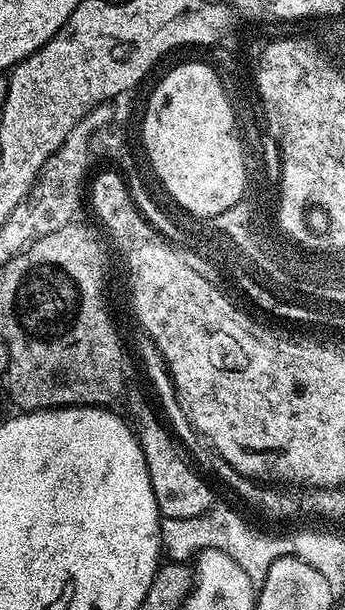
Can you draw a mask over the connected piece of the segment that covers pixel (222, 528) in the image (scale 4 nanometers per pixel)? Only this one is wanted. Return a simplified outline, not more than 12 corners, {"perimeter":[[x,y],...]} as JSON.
{"perimeter":[[232,509],[163,518],[162,553],[184,563],[203,549],[234,559],[253,583],[291,557]]}

